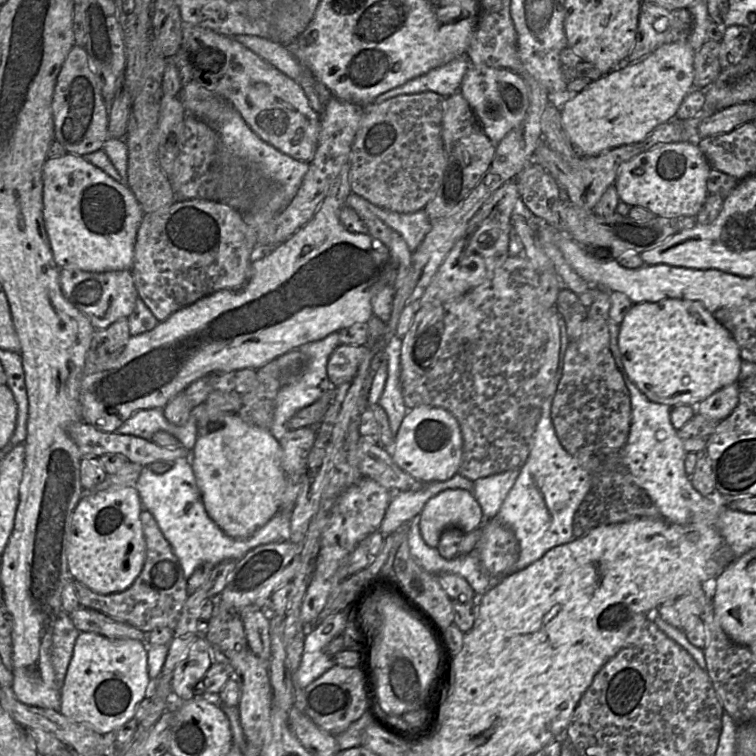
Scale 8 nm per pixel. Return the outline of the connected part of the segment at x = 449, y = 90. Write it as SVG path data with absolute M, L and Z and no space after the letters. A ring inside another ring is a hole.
M467 55L457 57L445 65L380 94L373 103L380 104L398 95L417 94L427 91L436 92L443 97L450 96L459 91L463 77L469 66L470 62Z

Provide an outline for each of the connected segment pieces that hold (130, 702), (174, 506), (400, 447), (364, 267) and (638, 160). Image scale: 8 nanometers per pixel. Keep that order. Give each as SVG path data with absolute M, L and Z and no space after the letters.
M80 632L63 687L60 712L100 734L114 733L132 719L138 704L153 691L148 674L147 645L136 639L110 639L94 632Z
M189 458L173 462L172 467L163 474L156 474L148 467L143 467L135 489L142 509L153 516L177 556L186 579L202 564L210 563L215 566L226 560L237 561L259 545L289 538L292 509L282 508L250 537L235 539L227 536L207 514Z
M439 407L408 409L394 437L391 456L400 469L423 483L450 479L458 473L462 456L462 434L458 421L450 412Z
M350 161L343 165L340 173L334 180L328 195L312 219L298 229L287 241L274 247L260 259L253 261L250 268L249 279L243 289L234 291L223 289L208 295L197 302L174 312L165 321L160 322L151 331L140 335L130 336L124 347L101 364L85 363L83 377L80 383L80 401L82 407L82 421L93 425L103 432L115 432L132 415L140 410L160 408L163 409L176 395L183 392L190 384L199 378L213 373L236 372L244 368L258 369L277 357L298 348L299 346L321 340L326 336L339 332L358 323L366 323L373 316L372 300L385 286L392 286L392 270L389 264L387 248L375 242L367 233L349 232L340 221L340 211L352 192L350 187Z
M690 142L657 144L623 163L614 182L620 201L640 206L664 218L697 217L707 196L711 166L698 145Z

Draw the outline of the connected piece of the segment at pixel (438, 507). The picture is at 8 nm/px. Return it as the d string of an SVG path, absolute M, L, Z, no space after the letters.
M447 489L430 498L419 513L420 534L424 542L436 548L442 533L448 528L456 528L463 533L480 528L484 516L474 494L463 489Z

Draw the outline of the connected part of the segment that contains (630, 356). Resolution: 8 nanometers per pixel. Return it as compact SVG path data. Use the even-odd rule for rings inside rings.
M665 298L633 304L619 328L622 364L650 401L670 407L696 407L719 389L739 383L742 360L738 346L730 332L698 301Z

